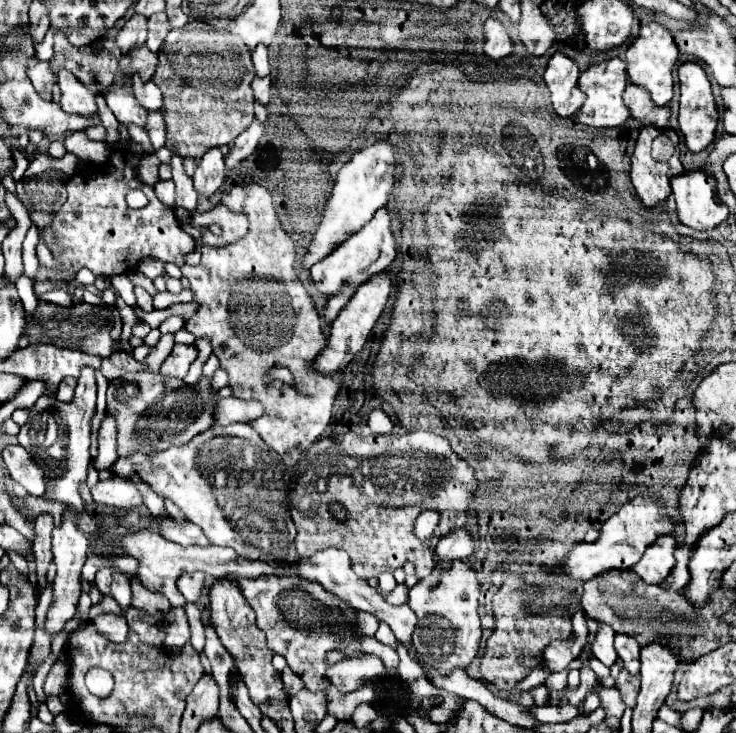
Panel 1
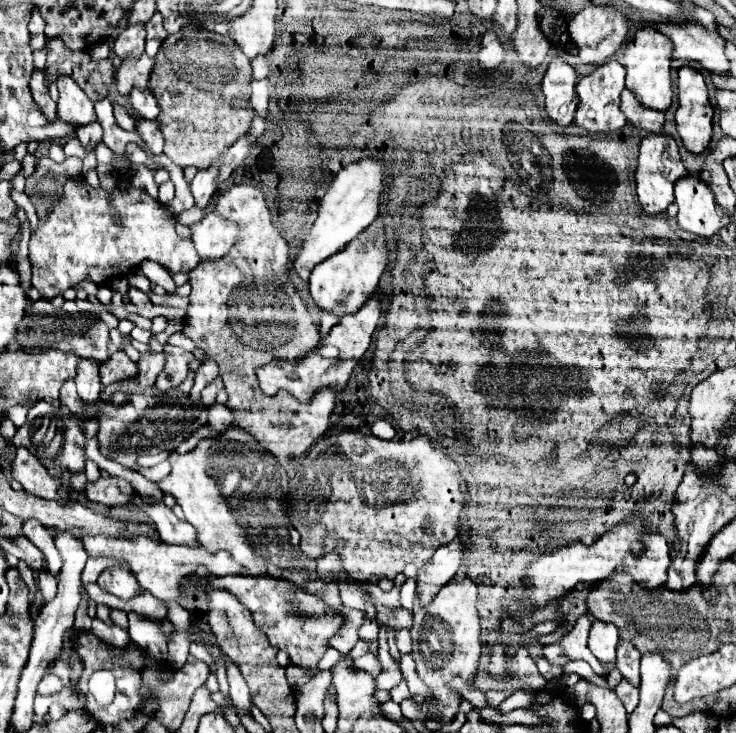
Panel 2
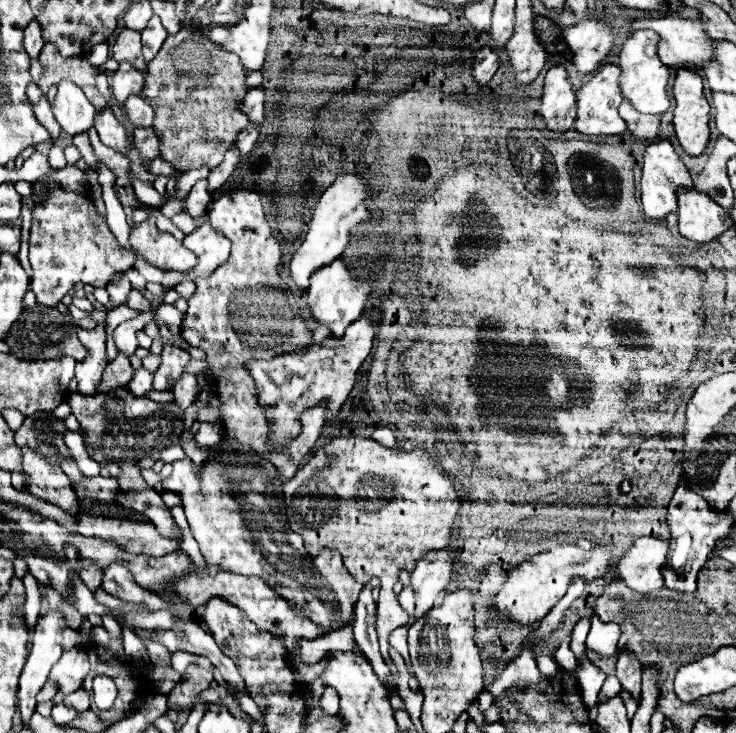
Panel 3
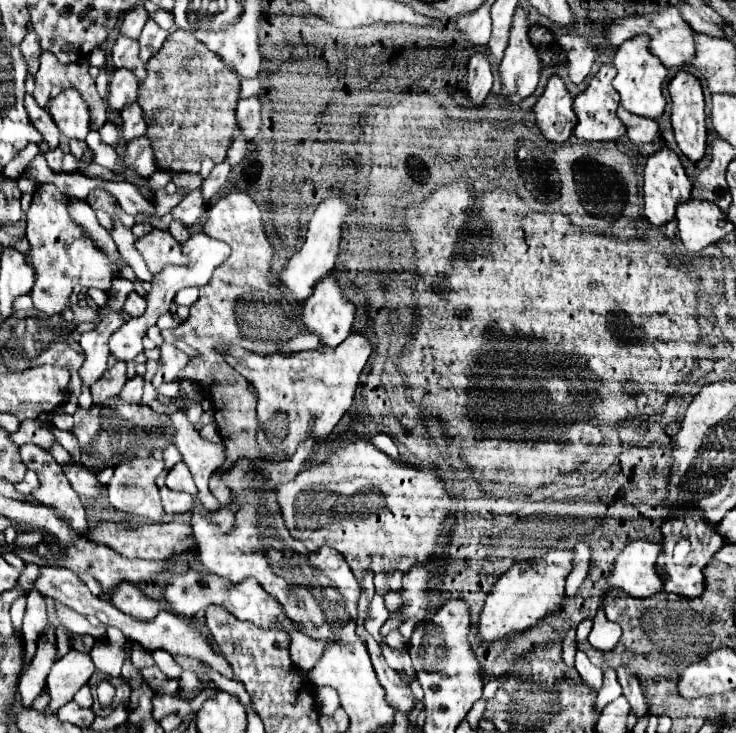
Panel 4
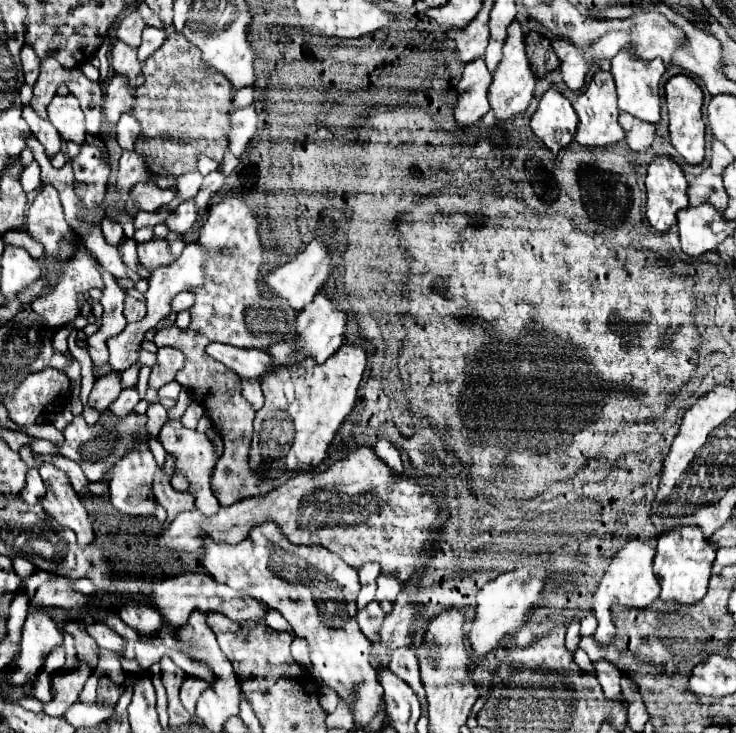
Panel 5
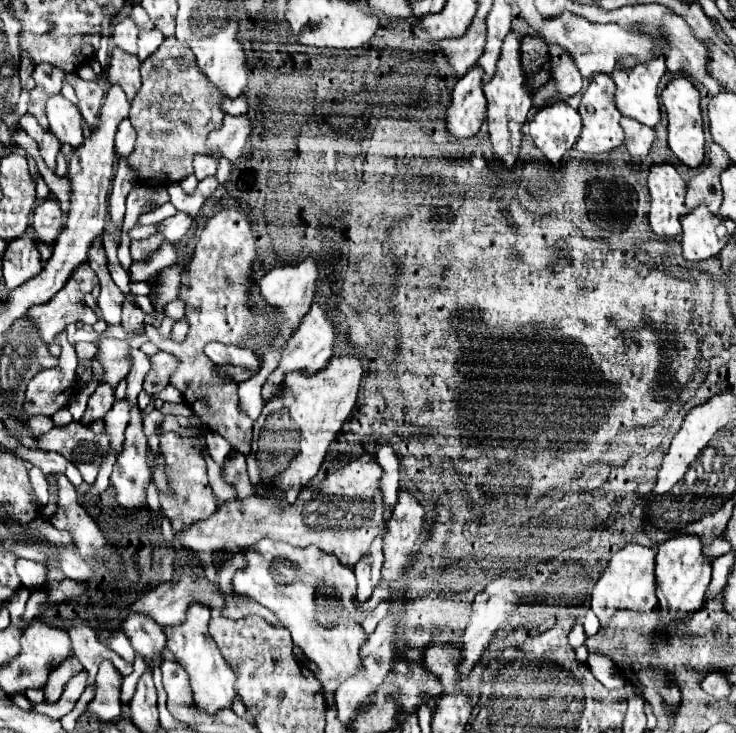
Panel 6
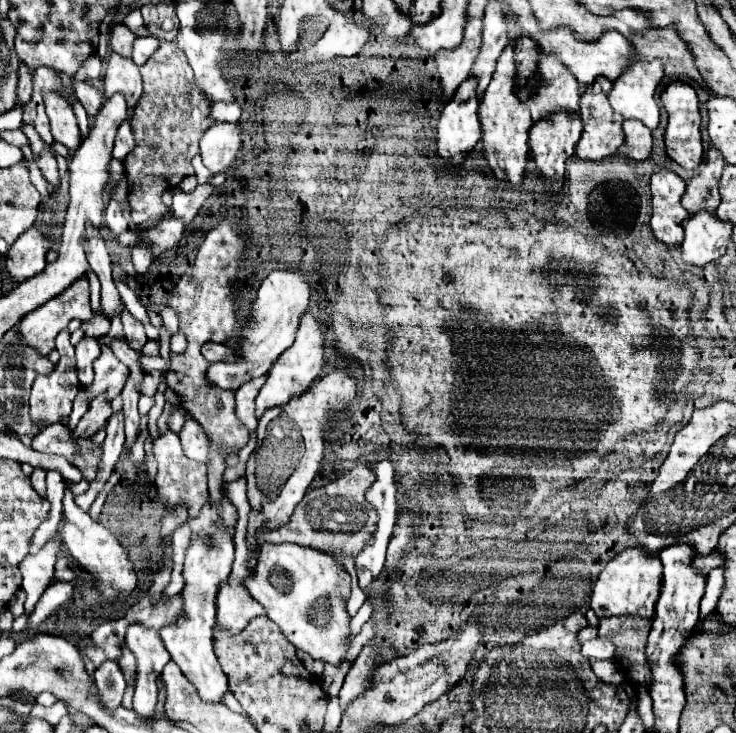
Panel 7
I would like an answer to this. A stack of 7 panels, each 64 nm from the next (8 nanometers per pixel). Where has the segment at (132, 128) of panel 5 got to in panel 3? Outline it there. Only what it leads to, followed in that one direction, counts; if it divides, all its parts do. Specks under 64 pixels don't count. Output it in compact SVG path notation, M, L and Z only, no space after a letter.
M130 96L124 102L124 110L128 110L132 126L152 126L154 122L154 108L142 96Z

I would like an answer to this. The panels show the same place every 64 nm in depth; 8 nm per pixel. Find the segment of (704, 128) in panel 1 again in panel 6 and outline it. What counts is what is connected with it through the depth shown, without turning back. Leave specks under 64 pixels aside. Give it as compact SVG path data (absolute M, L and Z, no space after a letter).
M674 78L662 90L662 104L668 114L668 146L676 154L676 158L694 168L704 160L704 128L702 128L702 112L700 112L700 92L688 78Z

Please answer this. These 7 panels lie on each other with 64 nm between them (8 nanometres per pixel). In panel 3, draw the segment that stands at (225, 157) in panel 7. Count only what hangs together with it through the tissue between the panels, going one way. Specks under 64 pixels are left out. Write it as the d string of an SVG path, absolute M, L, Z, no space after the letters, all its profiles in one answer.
M262 86L248 90L246 100L242 102L242 110L250 116L252 122L262 124L262 120L264 120L264 108L266 108L266 90Z

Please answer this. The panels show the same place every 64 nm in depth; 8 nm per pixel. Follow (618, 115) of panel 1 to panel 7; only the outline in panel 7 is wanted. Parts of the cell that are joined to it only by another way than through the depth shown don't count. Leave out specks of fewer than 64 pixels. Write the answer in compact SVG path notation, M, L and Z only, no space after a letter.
M596 80L580 96L580 116L584 122L584 132L576 146L580 158L600 160L612 156L624 144L624 118L608 104L606 90L602 88L604 82L606 80Z

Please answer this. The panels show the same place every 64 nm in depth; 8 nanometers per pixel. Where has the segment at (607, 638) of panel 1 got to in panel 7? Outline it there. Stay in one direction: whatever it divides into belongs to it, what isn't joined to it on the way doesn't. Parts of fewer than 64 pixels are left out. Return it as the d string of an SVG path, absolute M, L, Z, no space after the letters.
M630 546L622 550L618 556L614 556L606 568L600 572L592 596L590 596L590 608L596 612L596 616L622 616L622 614L636 614L644 618L654 616L654 606L660 594L660 582L662 582L662 564L656 554L646 554L638 546Z

